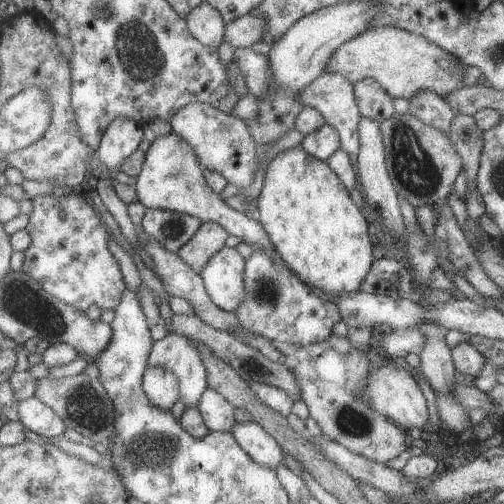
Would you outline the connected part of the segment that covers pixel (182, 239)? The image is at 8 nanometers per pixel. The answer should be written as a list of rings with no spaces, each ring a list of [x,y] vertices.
[[[147,209],[142,222],[145,231],[174,253],[180,252],[203,224],[196,216],[163,209]]]

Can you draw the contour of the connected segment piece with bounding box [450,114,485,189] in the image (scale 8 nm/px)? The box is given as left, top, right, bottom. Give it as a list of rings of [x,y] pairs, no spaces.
[[[458,114],[452,124],[450,138],[464,160],[465,176],[471,189],[478,188],[484,133],[471,115]]]

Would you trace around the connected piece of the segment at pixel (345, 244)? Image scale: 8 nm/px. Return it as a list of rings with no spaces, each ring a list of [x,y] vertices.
[[[302,143],[285,149],[267,164],[263,188],[257,198],[258,220],[269,233],[286,264],[305,284],[323,289],[327,294],[345,295],[359,291],[376,261],[369,222],[355,206],[348,187],[328,161],[309,154]]]

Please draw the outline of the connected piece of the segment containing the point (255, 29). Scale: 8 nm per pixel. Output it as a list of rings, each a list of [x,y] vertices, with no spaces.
[[[246,14],[226,23],[224,42],[234,49],[250,48],[255,42],[263,39],[265,29],[263,18]]]

